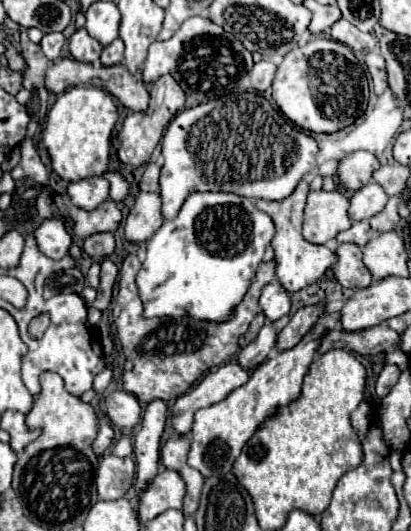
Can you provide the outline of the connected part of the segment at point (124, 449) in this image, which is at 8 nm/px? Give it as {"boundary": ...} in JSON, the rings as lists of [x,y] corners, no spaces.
{"boundary":[[[125,430],[125,432],[123,432],[123,438],[113,446],[113,454],[115,454],[115,456],[121,456],[121,458],[133,454],[133,446],[131,446],[131,432],[129,432],[129,430]]]}

